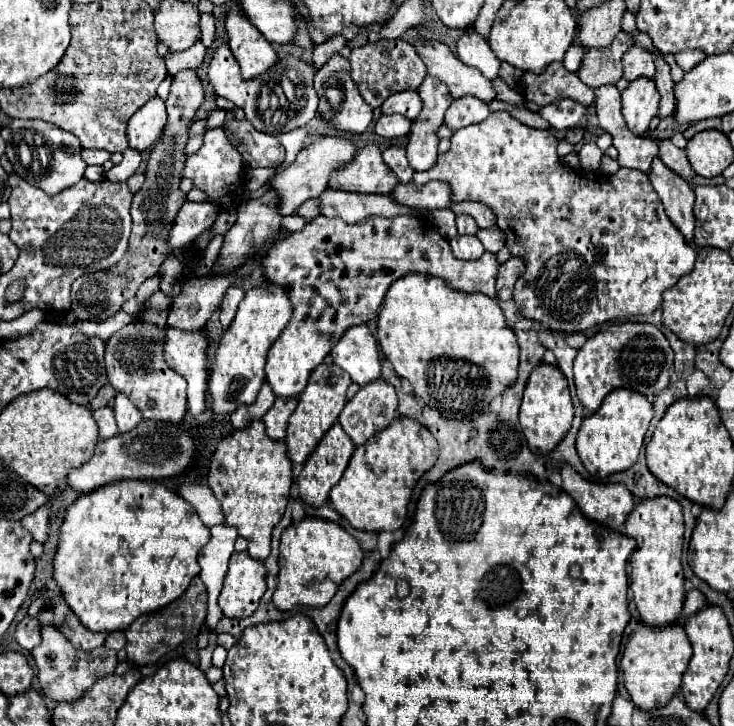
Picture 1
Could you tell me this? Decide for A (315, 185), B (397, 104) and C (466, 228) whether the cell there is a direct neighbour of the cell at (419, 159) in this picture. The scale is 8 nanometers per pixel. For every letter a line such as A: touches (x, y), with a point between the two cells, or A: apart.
A: apart
B: touches (421, 104)
C: apart

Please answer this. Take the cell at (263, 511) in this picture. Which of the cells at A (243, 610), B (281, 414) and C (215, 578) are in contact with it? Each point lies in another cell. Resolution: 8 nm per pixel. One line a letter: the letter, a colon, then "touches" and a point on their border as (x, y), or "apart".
A: touches (254, 558)
B: touches (267, 434)
C: touches (232, 527)

